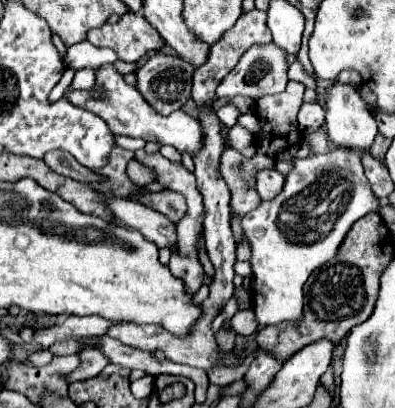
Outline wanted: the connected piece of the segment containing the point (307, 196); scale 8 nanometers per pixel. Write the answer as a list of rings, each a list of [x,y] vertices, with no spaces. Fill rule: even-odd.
[[[334,147],[328,155],[308,155],[306,159],[294,159],[294,169],[286,175],[286,185],[282,193],[272,201],[262,201],[262,205],[242,219],[242,227],[246,237],[252,243],[252,301],[254,313],[260,327],[290,323],[298,327],[302,321],[302,307],[304,307],[304,293],[302,287],[310,273],[328,263],[336,257],[344,237],[348,235],[350,227],[366,213],[378,209],[378,199],[370,191],[370,183],[364,175],[362,163],[358,153],[346,153],[346,149]]]

